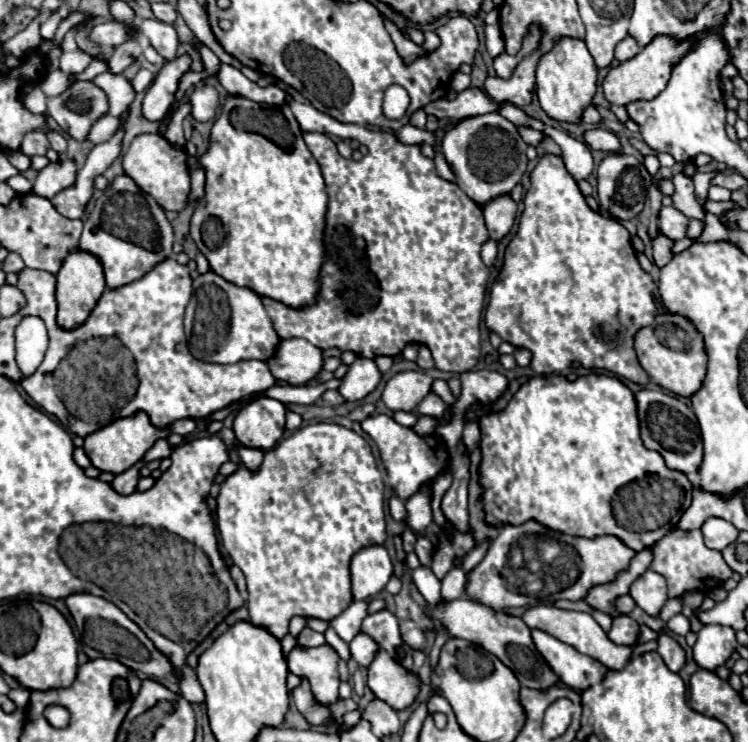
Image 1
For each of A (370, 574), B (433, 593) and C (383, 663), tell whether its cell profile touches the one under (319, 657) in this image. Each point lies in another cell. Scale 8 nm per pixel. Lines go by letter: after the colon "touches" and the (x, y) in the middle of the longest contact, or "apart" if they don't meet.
A: apart
B: apart
C: apart

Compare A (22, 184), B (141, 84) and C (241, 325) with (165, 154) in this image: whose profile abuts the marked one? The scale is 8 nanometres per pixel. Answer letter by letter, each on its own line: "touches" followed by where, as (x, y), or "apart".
A: apart
B: apart
C: apart

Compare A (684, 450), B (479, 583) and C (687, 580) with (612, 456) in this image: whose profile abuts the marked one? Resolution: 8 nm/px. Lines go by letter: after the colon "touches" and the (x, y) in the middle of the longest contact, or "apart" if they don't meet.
A: touches (654, 449)
B: touches (569, 534)
C: touches (663, 536)

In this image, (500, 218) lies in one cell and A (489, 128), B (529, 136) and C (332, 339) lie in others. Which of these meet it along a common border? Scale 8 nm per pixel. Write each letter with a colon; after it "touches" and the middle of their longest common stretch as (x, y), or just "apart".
A: touches (495, 198)
B: apart
C: touches (485, 222)

